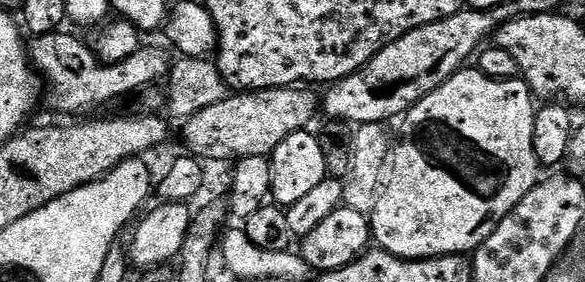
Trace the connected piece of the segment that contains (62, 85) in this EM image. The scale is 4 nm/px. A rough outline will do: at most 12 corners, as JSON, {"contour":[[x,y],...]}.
{"contour":[[66,31],[27,52],[61,113],[164,82],[171,58],[142,47],[114,65]]}

